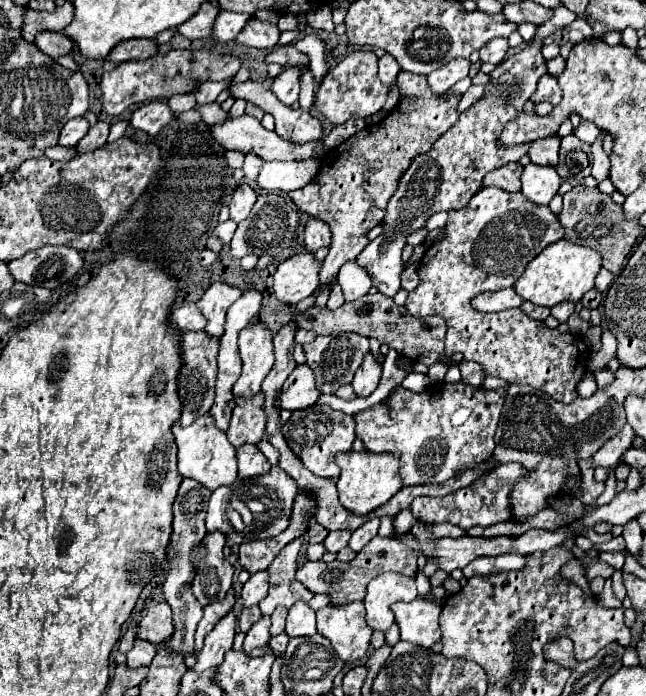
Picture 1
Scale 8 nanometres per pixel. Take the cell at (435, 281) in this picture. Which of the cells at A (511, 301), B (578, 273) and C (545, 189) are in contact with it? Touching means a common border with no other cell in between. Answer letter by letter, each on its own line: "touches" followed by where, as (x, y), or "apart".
A: touches (491, 312)
B: touches (535, 257)
C: touches (532, 201)

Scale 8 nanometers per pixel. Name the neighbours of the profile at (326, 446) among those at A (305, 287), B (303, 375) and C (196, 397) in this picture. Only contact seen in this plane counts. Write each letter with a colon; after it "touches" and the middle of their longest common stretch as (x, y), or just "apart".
A: apart
B: touches (304, 407)
C: apart

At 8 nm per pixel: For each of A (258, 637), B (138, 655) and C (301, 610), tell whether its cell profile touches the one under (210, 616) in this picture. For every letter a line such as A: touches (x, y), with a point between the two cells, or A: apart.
A: apart
B: apart
C: apart

